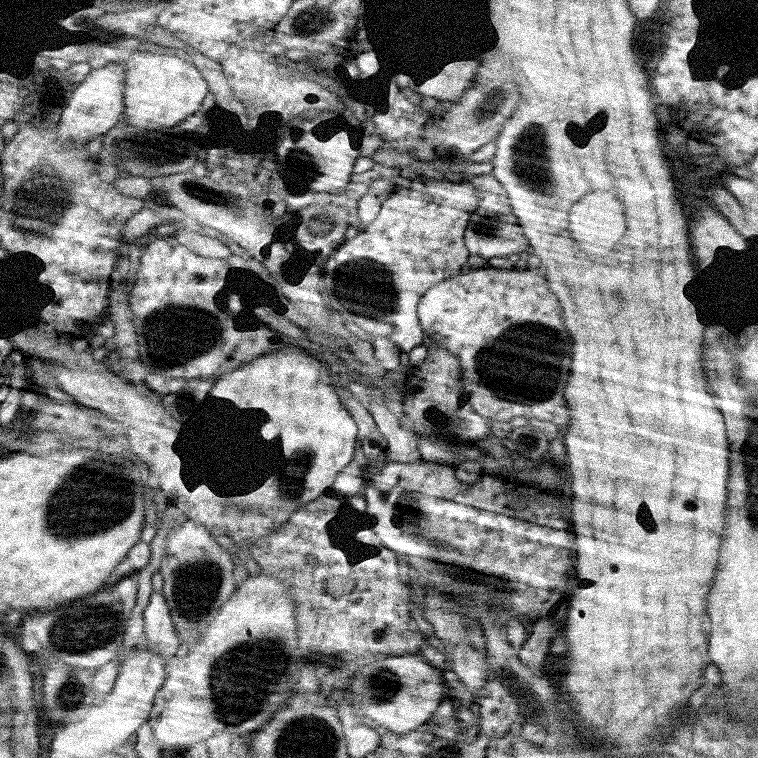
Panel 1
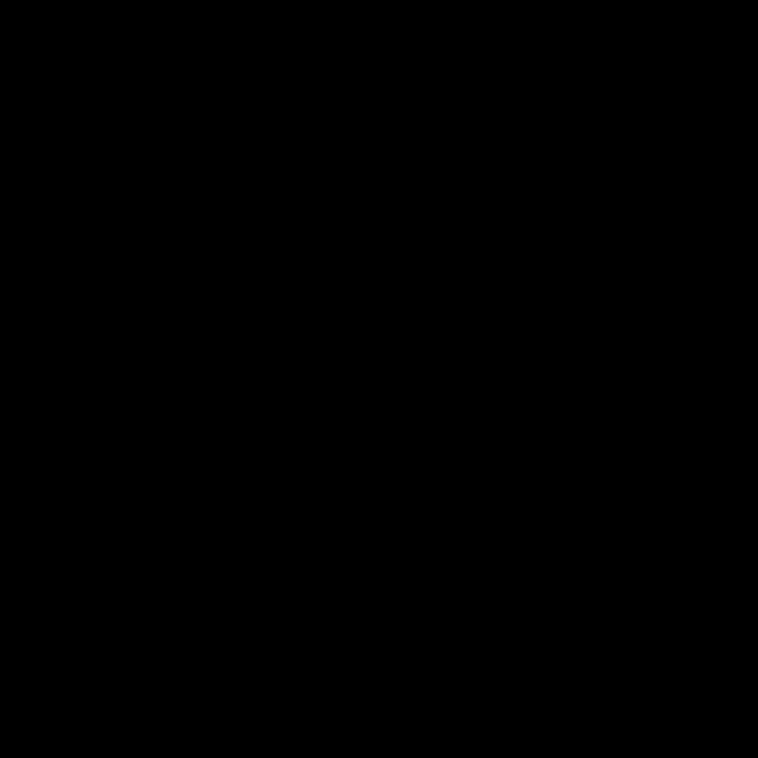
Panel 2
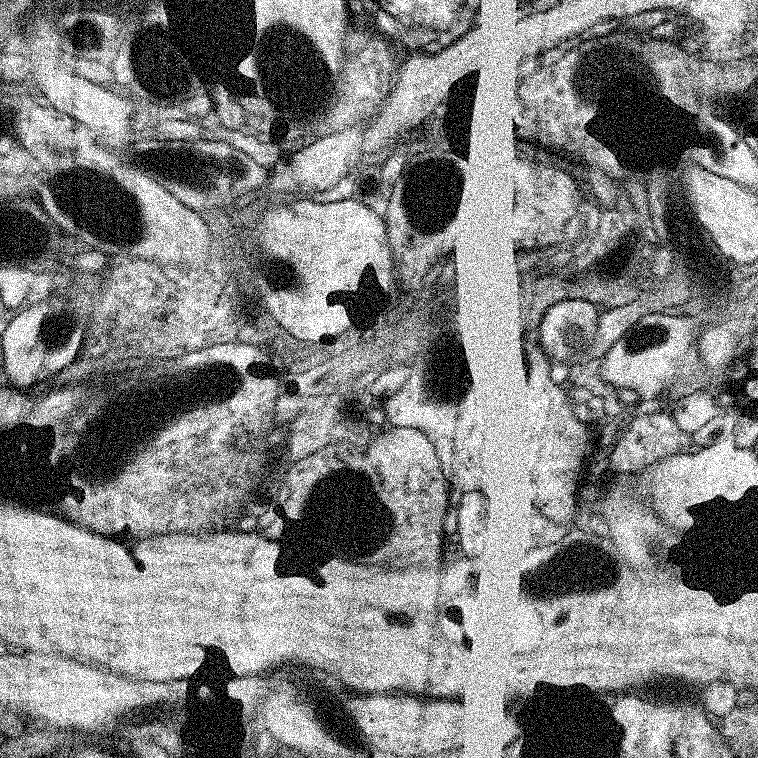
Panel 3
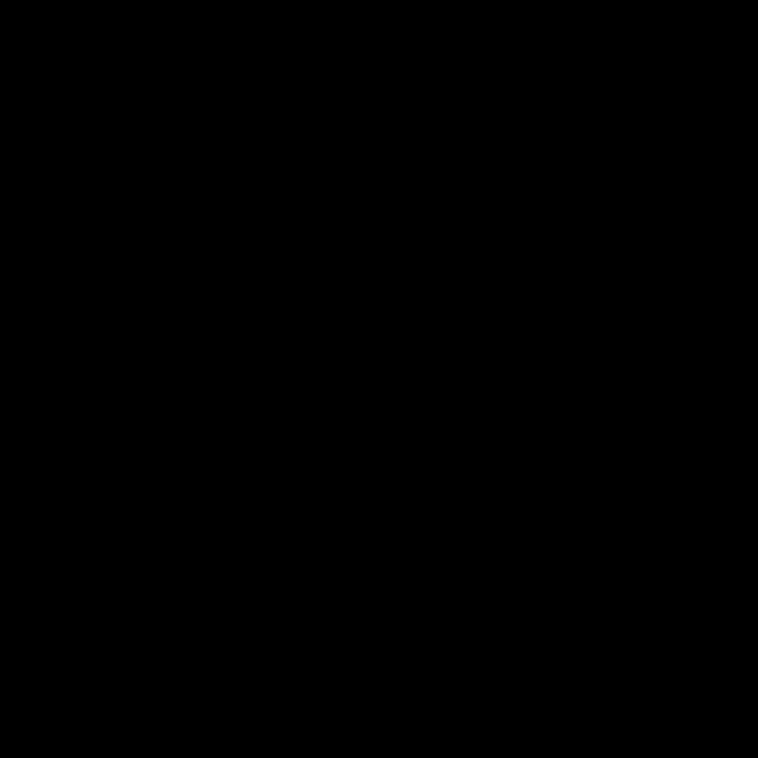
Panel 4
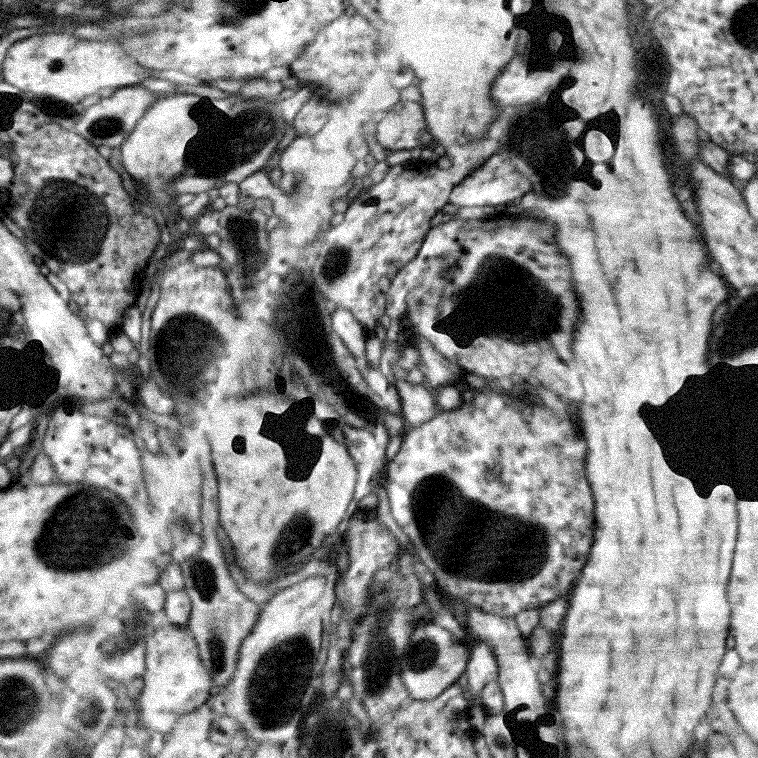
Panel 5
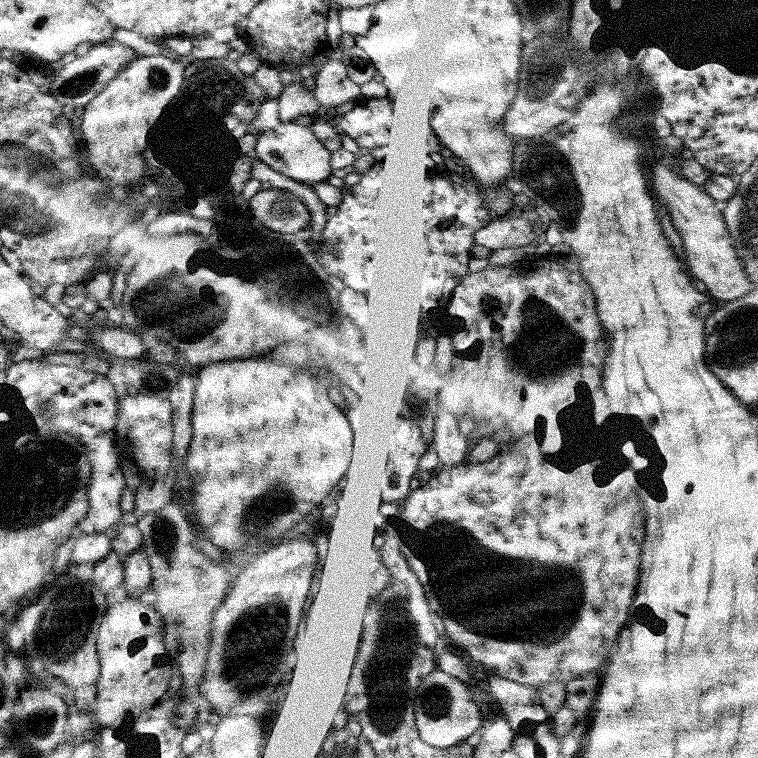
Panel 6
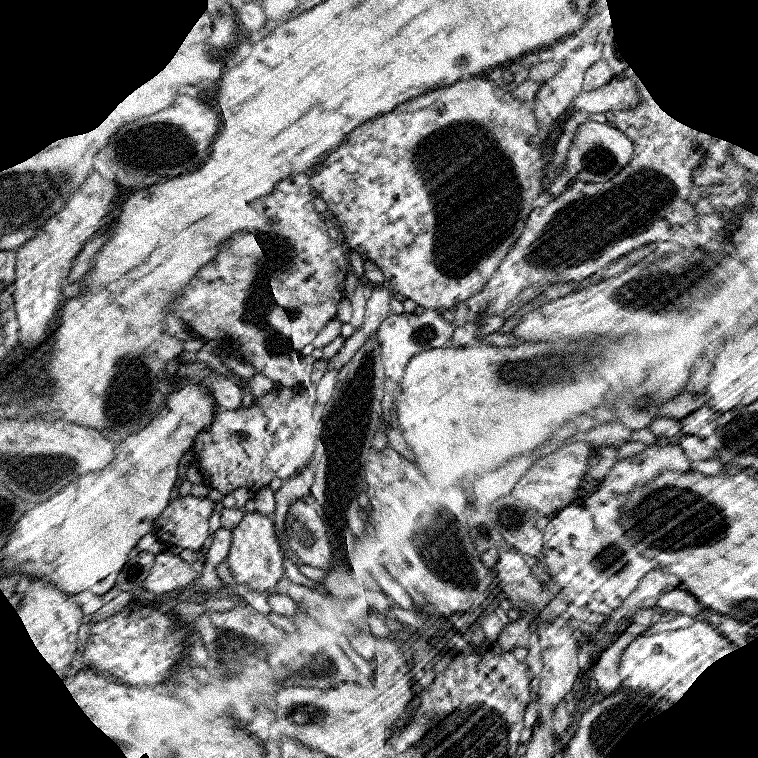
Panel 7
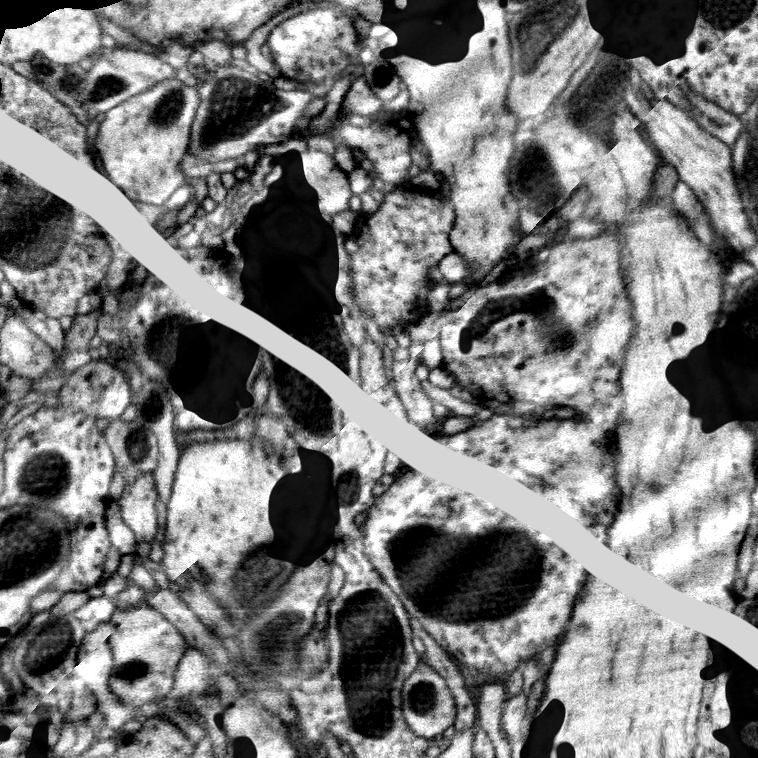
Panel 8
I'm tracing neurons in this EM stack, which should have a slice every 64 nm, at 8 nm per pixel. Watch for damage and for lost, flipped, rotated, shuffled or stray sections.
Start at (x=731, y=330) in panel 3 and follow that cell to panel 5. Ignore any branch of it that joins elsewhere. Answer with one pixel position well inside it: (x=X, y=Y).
(x=312, y=117)

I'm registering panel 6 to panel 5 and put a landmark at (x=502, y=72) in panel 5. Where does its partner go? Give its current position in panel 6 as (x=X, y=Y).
(x=501, y=108)

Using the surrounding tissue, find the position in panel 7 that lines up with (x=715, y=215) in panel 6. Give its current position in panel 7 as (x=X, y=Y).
(x=30, y=245)

